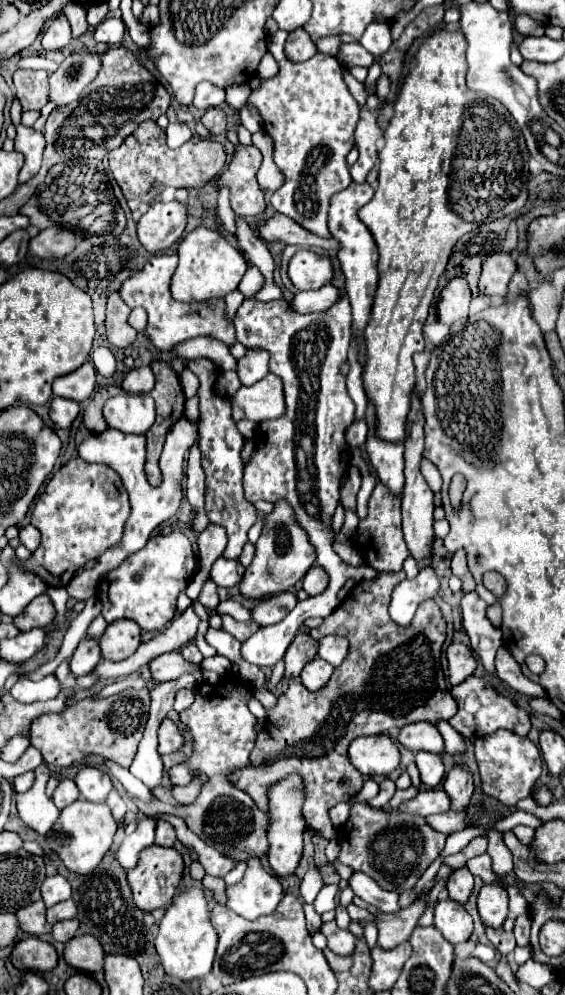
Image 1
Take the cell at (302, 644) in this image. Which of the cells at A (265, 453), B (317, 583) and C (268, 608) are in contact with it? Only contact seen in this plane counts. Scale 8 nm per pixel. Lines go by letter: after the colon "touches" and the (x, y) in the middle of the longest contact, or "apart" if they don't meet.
A: touches (289, 645)
B: apart
C: apart

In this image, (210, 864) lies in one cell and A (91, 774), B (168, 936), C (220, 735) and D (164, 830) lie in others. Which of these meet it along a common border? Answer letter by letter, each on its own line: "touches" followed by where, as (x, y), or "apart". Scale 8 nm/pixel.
A: apart
B: apart
C: touches (199, 836)
D: touches (170, 823)

